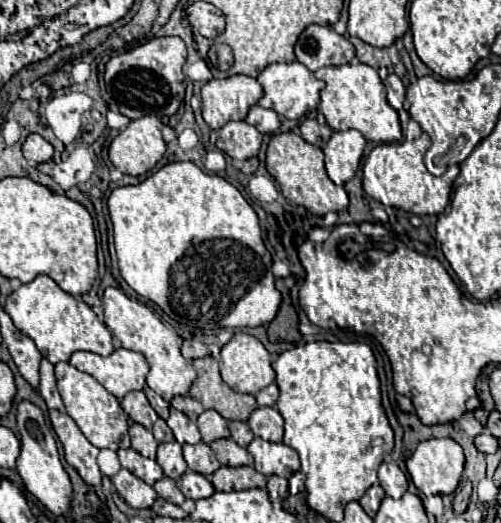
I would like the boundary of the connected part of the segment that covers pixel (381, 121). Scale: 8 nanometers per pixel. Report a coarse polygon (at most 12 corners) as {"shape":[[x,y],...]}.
{"shape":[[322,67],[320,111],[334,131],[402,139],[372,67]]}

